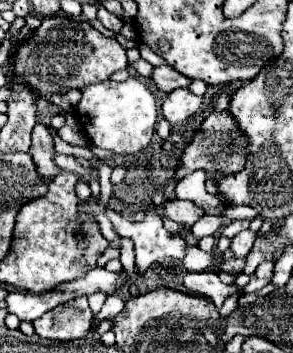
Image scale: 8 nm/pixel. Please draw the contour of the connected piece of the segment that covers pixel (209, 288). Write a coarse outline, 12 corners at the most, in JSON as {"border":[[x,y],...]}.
{"border":[[186,272],[184,286],[190,292],[222,302],[238,292],[234,284],[226,286],[214,272]]}

